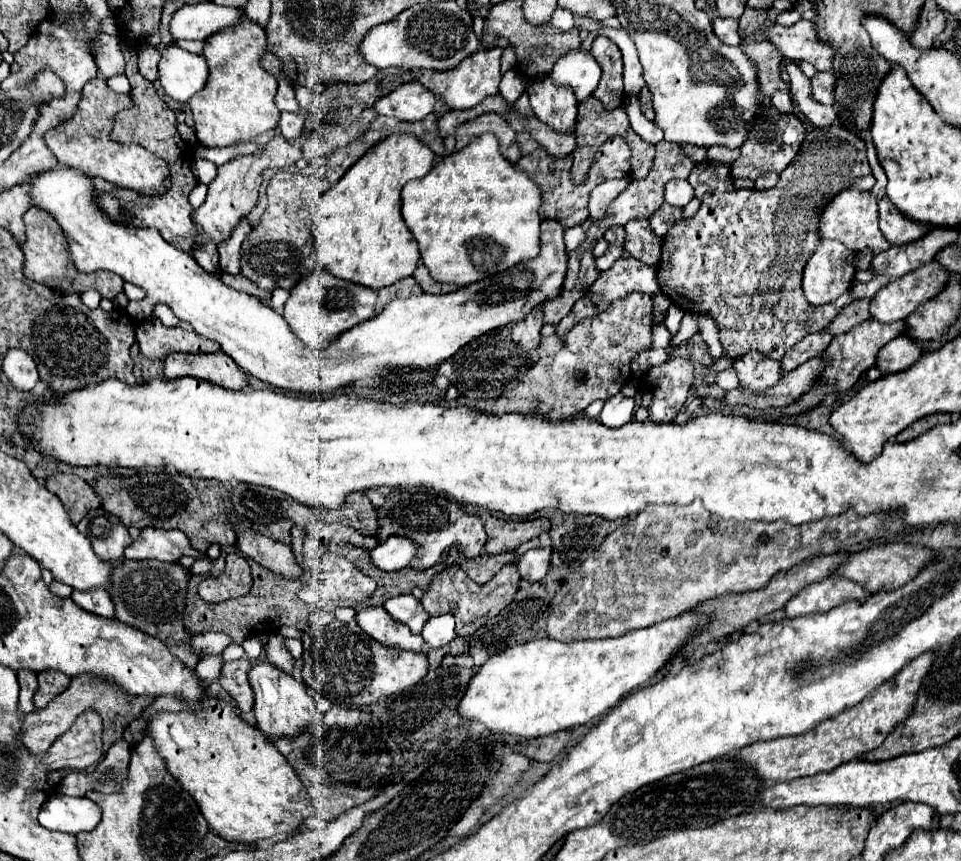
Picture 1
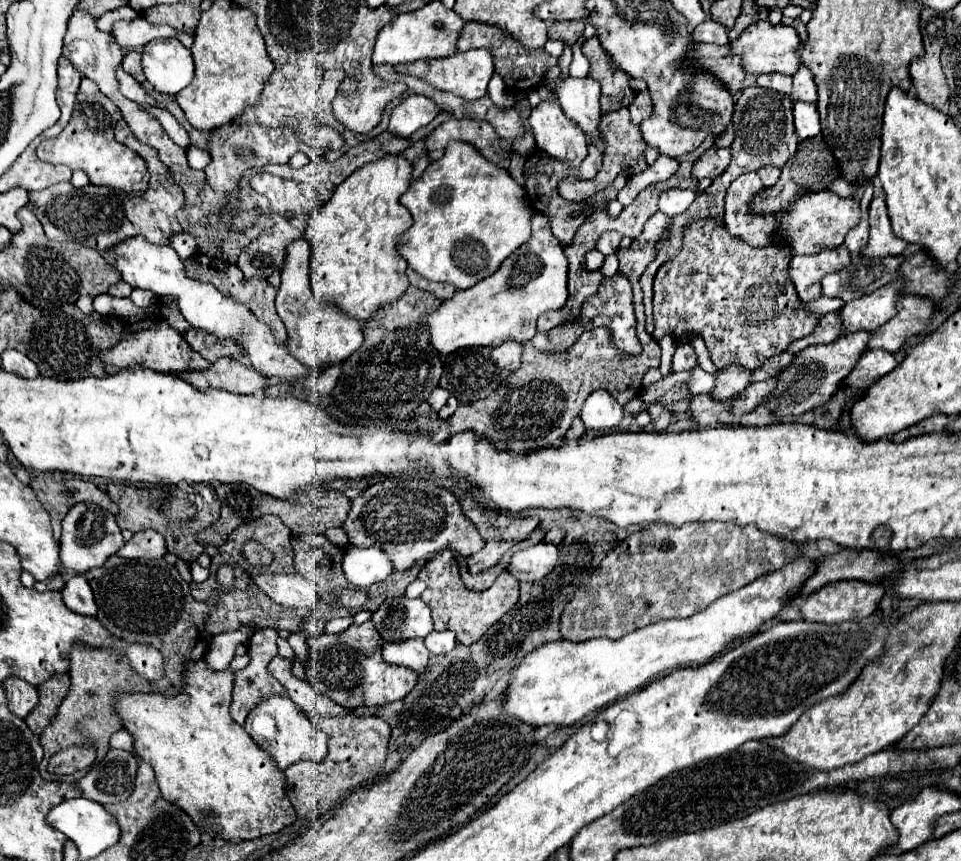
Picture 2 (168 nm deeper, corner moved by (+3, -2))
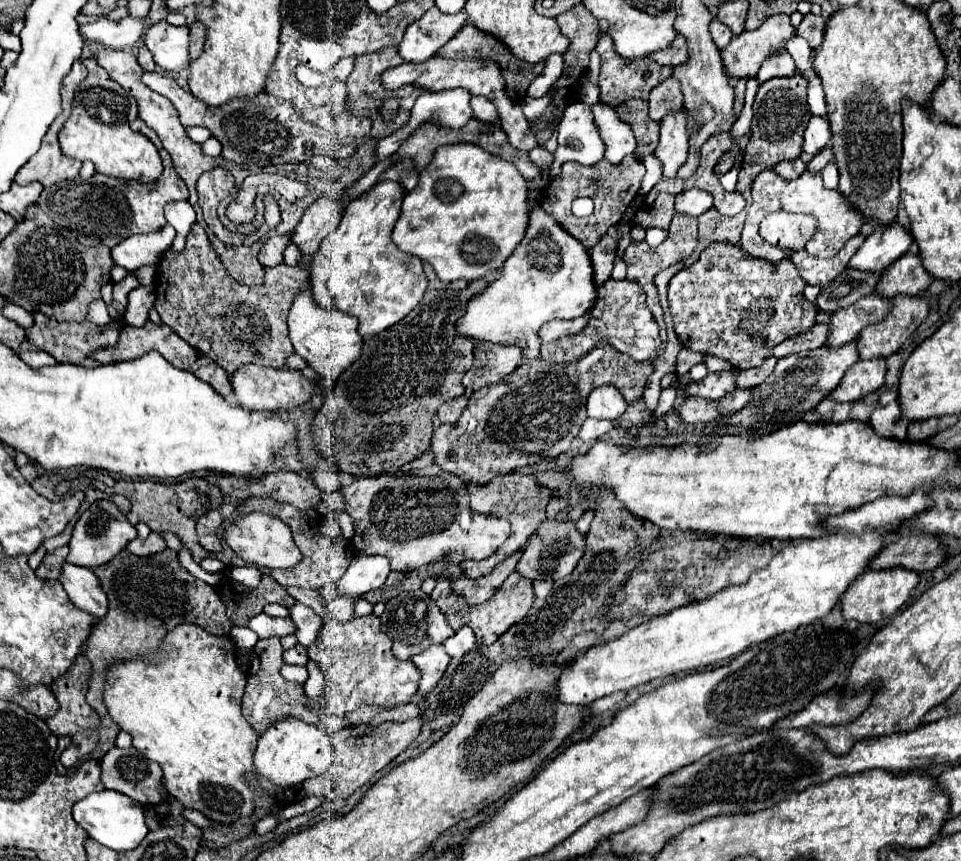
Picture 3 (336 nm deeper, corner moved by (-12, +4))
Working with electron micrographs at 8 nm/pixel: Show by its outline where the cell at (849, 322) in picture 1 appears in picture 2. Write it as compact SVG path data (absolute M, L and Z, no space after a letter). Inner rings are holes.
M828 313L818 321L812 335L806 335L804 339L798 339L796 343L790 343L788 353L798 353L798 351L802 351L802 349L806 349L810 345L832 343L838 335L840 335L840 317L836 313Z

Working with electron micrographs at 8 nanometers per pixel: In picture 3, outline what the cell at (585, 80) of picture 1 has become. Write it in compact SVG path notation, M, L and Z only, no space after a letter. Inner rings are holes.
M597 101L591 107L591 111L593 111L595 125L599 129L599 135L605 143L605 159L607 161L619 163L625 155L635 151L635 137L633 137L631 125L621 121L617 111L611 105Z

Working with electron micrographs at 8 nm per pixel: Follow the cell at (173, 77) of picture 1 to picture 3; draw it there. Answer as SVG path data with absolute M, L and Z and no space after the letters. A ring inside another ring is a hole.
M157 21L145 33L145 45L153 53L155 63L167 73L179 73L191 65L187 27L173 27L167 21Z

